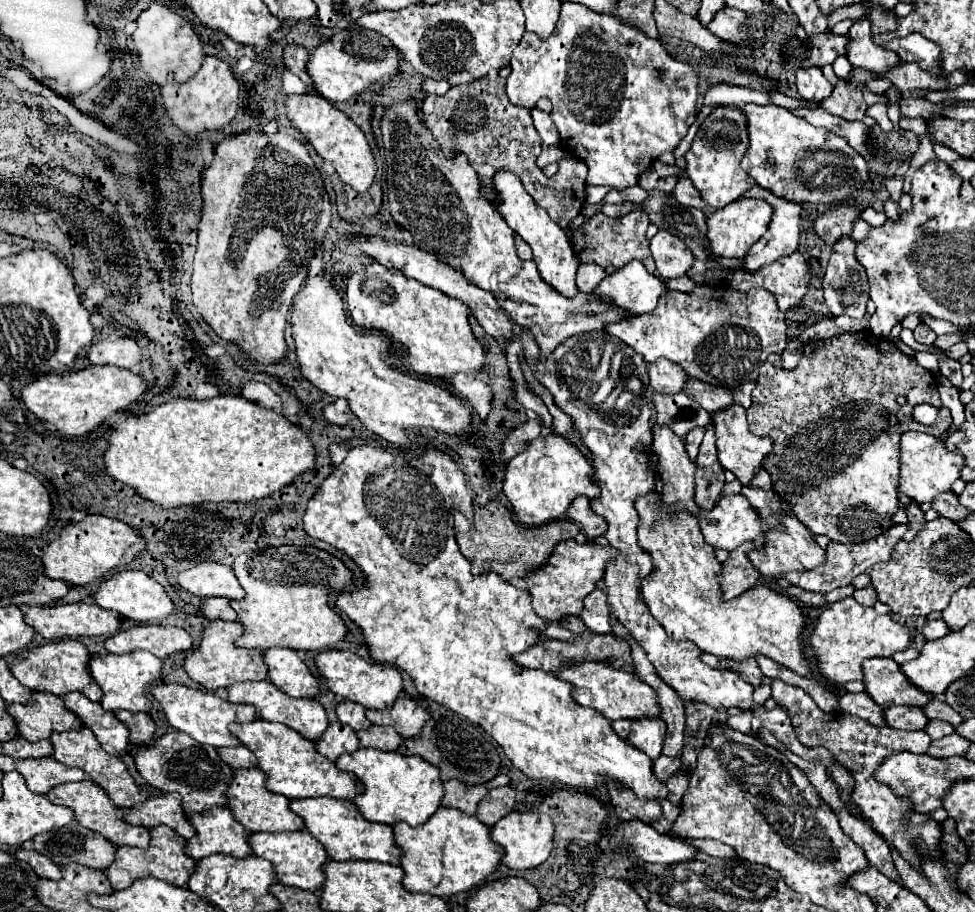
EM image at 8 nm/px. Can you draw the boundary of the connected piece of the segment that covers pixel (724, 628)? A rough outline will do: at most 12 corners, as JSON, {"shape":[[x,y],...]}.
{"shape":[[643,495],[641,583],[675,641],[813,677],[803,613],[769,585],[723,601],[697,515]]}

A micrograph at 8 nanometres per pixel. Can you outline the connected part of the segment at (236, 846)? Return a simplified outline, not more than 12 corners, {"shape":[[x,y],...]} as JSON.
{"shape":[[227,807],[189,815],[195,861],[223,851],[249,851],[249,831]]}

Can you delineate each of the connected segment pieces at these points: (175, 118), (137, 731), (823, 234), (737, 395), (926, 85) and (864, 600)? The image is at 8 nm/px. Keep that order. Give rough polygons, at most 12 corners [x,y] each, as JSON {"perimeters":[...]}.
{"perimeters":[[[207,57],[187,83],[161,87],[171,123],[195,137],[239,109],[239,83]],[[115,711],[129,729],[133,745],[153,739],[155,723],[147,713]],[[845,203],[821,213],[813,229],[829,247],[851,237],[861,207]],[[755,383],[733,389],[733,403],[747,409]],[[915,65],[890,69],[884,76],[899,91],[951,89],[947,79]],[[871,585],[855,589],[853,597],[861,605],[873,607],[877,601]]]}

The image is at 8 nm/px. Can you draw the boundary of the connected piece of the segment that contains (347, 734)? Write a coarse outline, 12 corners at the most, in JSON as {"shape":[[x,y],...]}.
{"shape":[[335,721],[315,741],[317,753],[335,761],[357,751],[351,727]]}

